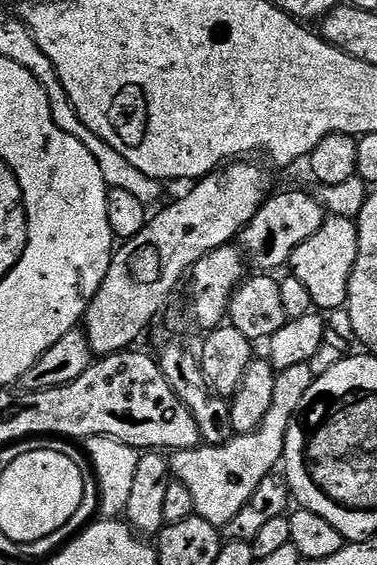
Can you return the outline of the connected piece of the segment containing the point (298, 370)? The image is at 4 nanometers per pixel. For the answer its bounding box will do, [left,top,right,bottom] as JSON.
[171,364,316,528]

